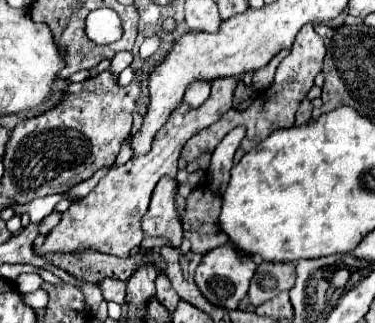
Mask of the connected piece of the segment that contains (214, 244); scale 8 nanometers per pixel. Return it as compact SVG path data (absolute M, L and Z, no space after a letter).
M207 184L197 186L189 194L185 212L179 214L179 220L183 226L183 236L191 242L191 252L207 254L227 242L227 236L223 236L223 232L215 226L219 216L219 200L219 194L211 196L211 188Z

